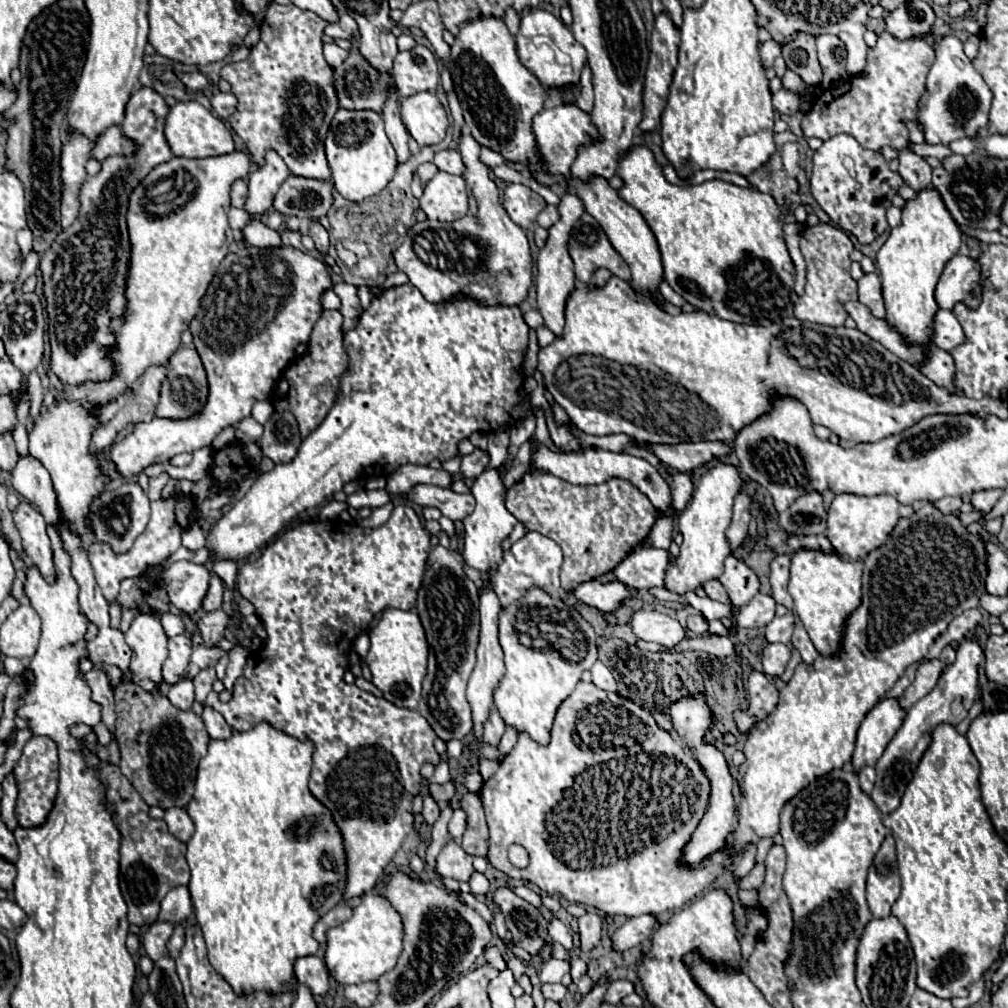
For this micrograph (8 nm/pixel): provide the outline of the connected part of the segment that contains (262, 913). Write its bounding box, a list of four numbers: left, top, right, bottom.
[187,723,347,993]

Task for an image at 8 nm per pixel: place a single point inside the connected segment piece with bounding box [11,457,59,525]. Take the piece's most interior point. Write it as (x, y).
(29, 477)

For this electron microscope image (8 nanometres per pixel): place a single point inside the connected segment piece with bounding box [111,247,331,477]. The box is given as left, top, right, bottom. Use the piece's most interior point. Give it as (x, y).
(262, 303)

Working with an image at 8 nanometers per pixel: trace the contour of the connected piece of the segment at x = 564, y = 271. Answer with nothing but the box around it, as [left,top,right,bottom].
[535,193,585,335]

